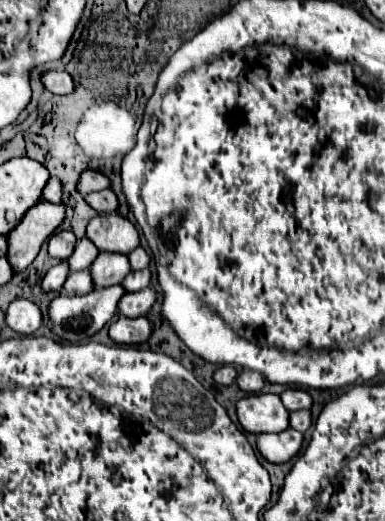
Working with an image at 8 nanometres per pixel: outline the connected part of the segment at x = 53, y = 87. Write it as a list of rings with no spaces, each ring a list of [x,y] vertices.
[[[59,70],[43,72],[41,82],[45,90],[51,94],[71,94],[73,92],[73,78],[67,72],[59,72]]]

